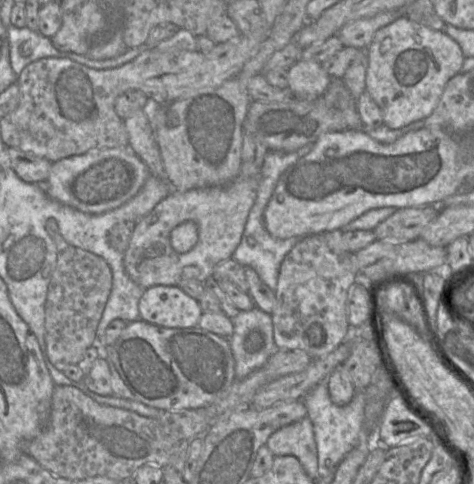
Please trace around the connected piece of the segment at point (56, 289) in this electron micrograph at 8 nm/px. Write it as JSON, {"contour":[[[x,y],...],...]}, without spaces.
{"contour":[[[48,221],[46,228],[55,238],[58,252],[45,302],[45,343],[50,362],[56,369],[63,372],[68,366],[77,365],[96,339],[97,327],[112,288],[112,271],[101,257],[64,242],[53,232],[53,221]]]}

